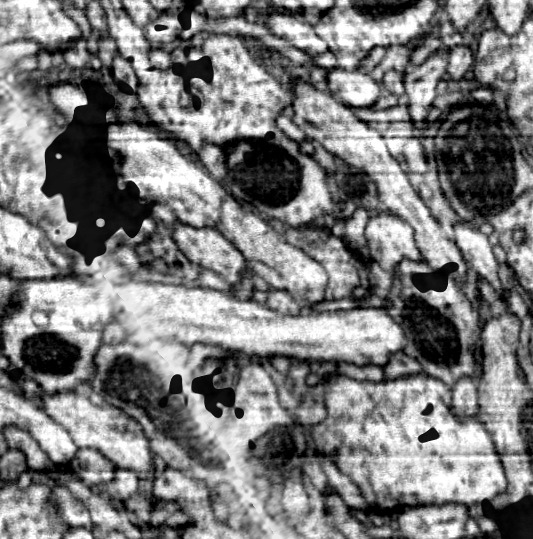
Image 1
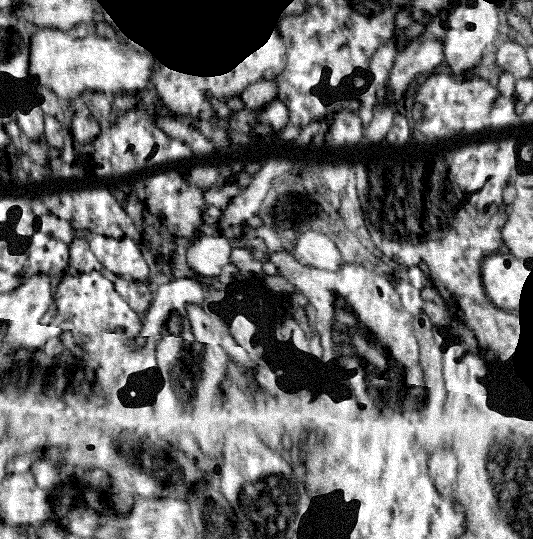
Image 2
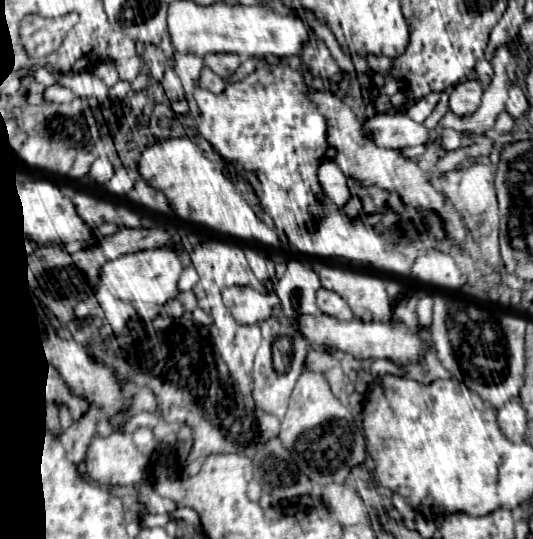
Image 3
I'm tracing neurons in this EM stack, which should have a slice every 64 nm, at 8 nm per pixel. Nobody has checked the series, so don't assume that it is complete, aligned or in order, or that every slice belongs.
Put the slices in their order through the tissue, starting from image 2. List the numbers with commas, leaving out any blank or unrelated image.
2, 3, 1

